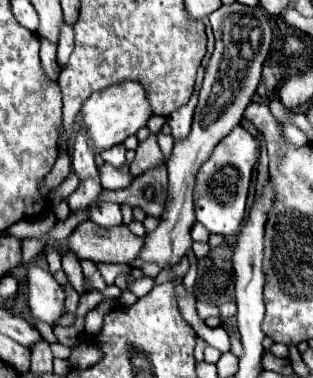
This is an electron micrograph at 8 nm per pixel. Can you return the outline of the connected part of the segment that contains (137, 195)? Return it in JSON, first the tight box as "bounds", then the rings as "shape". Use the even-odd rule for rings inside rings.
{"bounds":[93,165,168,217],"shape":[[[158,165],[138,175],[132,181],[132,185],[126,189],[118,189],[118,191],[102,189],[100,197],[93,205],[104,202],[128,203],[130,207],[134,205],[142,207],[146,215],[160,217],[164,209],[164,201],[166,201],[166,191],[168,191],[168,173],[164,165]]]}

